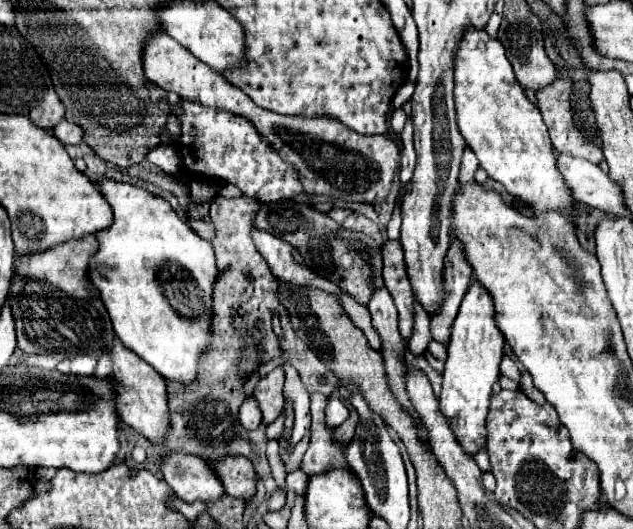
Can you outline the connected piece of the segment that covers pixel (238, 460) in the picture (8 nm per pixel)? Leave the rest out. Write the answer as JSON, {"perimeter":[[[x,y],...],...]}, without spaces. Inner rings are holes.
{"perimeter":[[[228,455],[218,461],[210,461],[210,465],[222,481],[226,495],[250,499],[256,493],[256,473],[246,457]]]}

